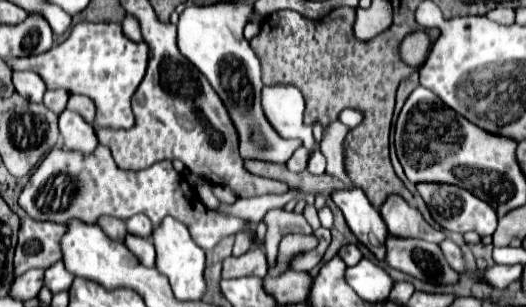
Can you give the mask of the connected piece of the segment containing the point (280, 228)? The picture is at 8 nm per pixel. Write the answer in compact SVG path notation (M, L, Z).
M276 209L276 211L268 211L264 217L264 223L267 226L266 232L266 255L268 255L268 265L276 267L278 265L278 245L280 239L286 235L286 231L294 229L292 211L284 211L284 209Z

